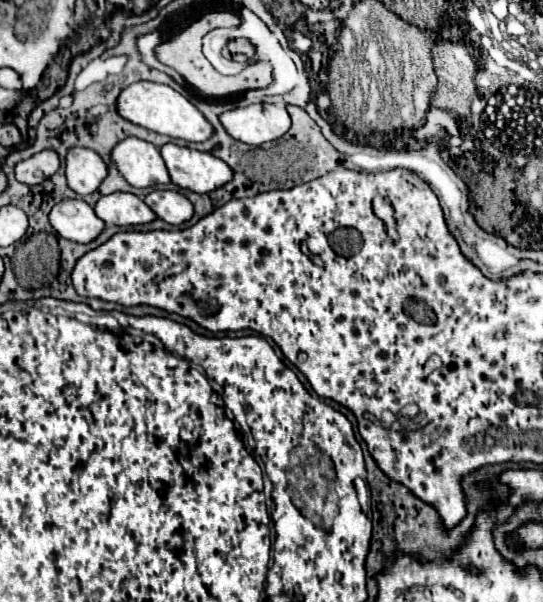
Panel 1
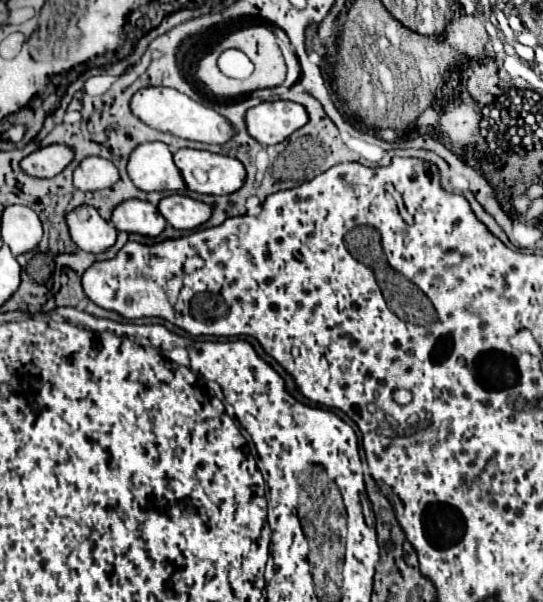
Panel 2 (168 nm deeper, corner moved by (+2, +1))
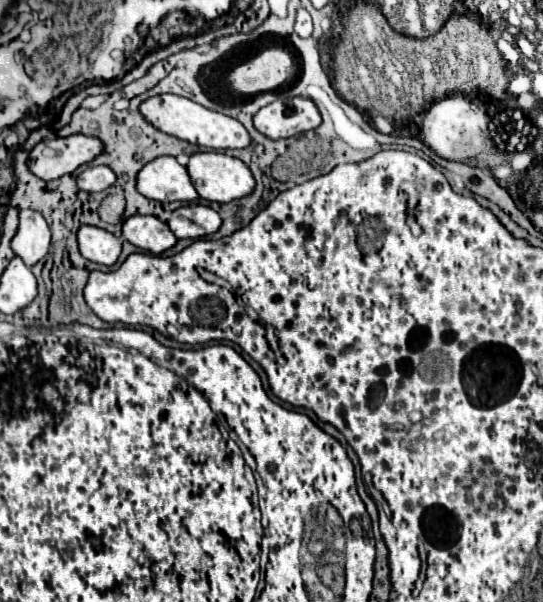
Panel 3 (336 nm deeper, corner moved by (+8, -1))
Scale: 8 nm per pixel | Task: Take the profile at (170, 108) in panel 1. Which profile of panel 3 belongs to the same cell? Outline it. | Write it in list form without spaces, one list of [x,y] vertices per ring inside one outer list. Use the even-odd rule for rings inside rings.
[[[158,95],[152,97],[148,101],[144,101],[140,105],[142,115],[160,131],[178,137],[182,141],[194,143],[194,145],[202,145],[202,147],[212,147],[218,151],[224,149],[244,149],[252,143],[248,131],[244,129],[244,125],[228,115],[222,115],[218,111],[210,111],[186,97],[178,97],[178,95]]]

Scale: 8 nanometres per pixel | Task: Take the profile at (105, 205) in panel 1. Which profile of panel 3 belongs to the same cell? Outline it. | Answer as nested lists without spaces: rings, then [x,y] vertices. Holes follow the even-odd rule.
[[[134,215],[128,217],[122,225],[124,239],[132,245],[150,251],[154,255],[164,253],[166,249],[174,247],[178,237],[170,231],[170,227],[152,215]]]

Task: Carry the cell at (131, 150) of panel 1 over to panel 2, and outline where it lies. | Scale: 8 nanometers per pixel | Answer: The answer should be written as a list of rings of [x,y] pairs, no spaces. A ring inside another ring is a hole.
[[[142,143],[128,157],[128,177],[142,191],[182,191],[182,175],[166,143]]]

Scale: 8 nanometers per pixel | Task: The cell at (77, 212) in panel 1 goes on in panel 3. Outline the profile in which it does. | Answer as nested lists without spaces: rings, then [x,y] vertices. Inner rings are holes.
[[[90,225],[80,227],[78,245],[80,245],[80,253],[88,261],[108,265],[108,267],[118,261],[120,251],[122,251],[122,243],[118,237],[114,237],[112,233],[104,229],[90,227]]]

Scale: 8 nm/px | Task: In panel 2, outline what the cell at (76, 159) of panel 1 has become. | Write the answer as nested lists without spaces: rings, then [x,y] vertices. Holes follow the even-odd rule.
[[[86,157],[76,169],[74,169],[74,187],[82,191],[98,191],[114,185],[118,181],[118,169],[114,163],[102,157]]]

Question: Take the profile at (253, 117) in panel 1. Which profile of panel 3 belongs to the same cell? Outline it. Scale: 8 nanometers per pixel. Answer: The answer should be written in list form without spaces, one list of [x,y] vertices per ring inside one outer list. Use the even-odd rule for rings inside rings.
[[[292,97],[276,99],[262,107],[254,115],[254,125],[270,139],[286,139],[298,133],[316,129],[322,123],[322,115],[312,99]]]

